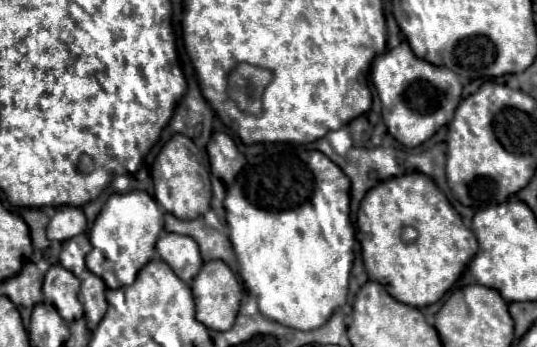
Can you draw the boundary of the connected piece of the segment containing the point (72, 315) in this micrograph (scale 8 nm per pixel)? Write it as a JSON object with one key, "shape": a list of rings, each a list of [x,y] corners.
{"shape":[[[60,264],[50,266],[50,270],[44,276],[42,292],[44,292],[44,298],[58,310],[58,314],[66,322],[72,322],[84,316],[78,290],[80,290],[80,280],[74,274],[70,274]]]}

